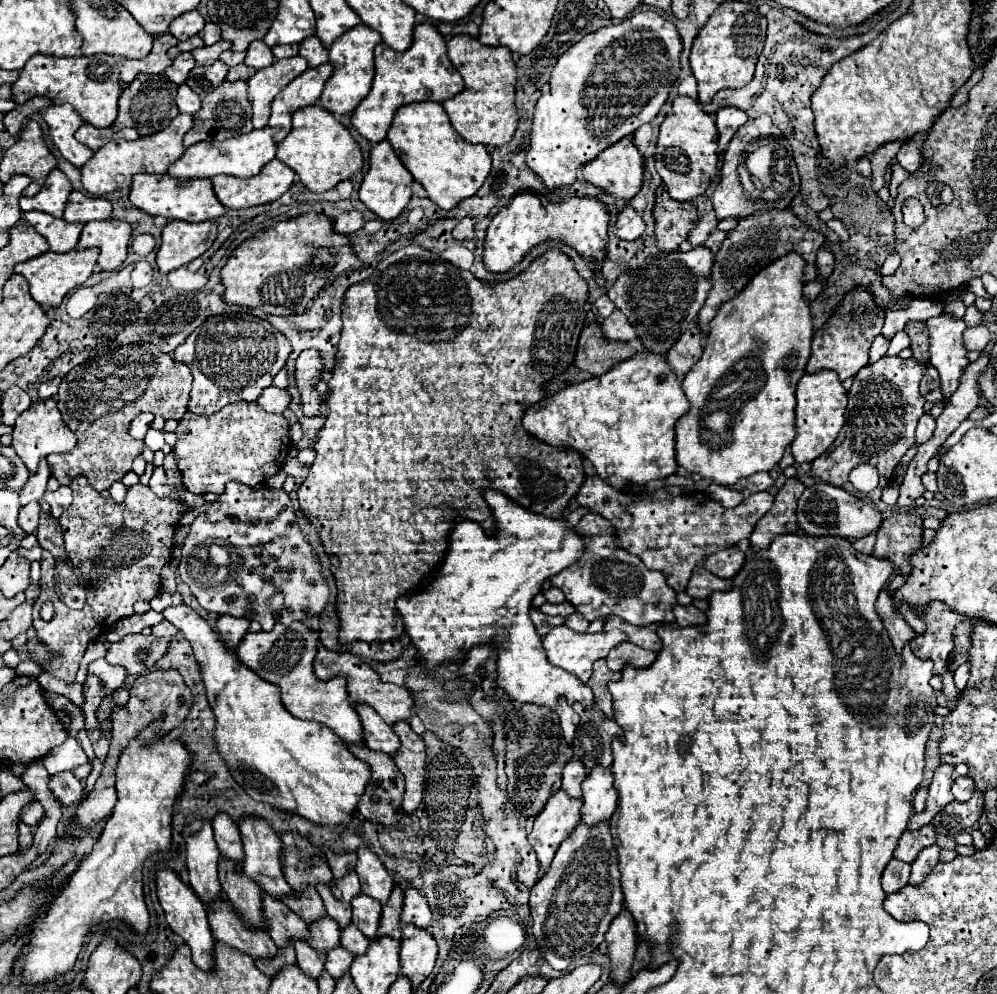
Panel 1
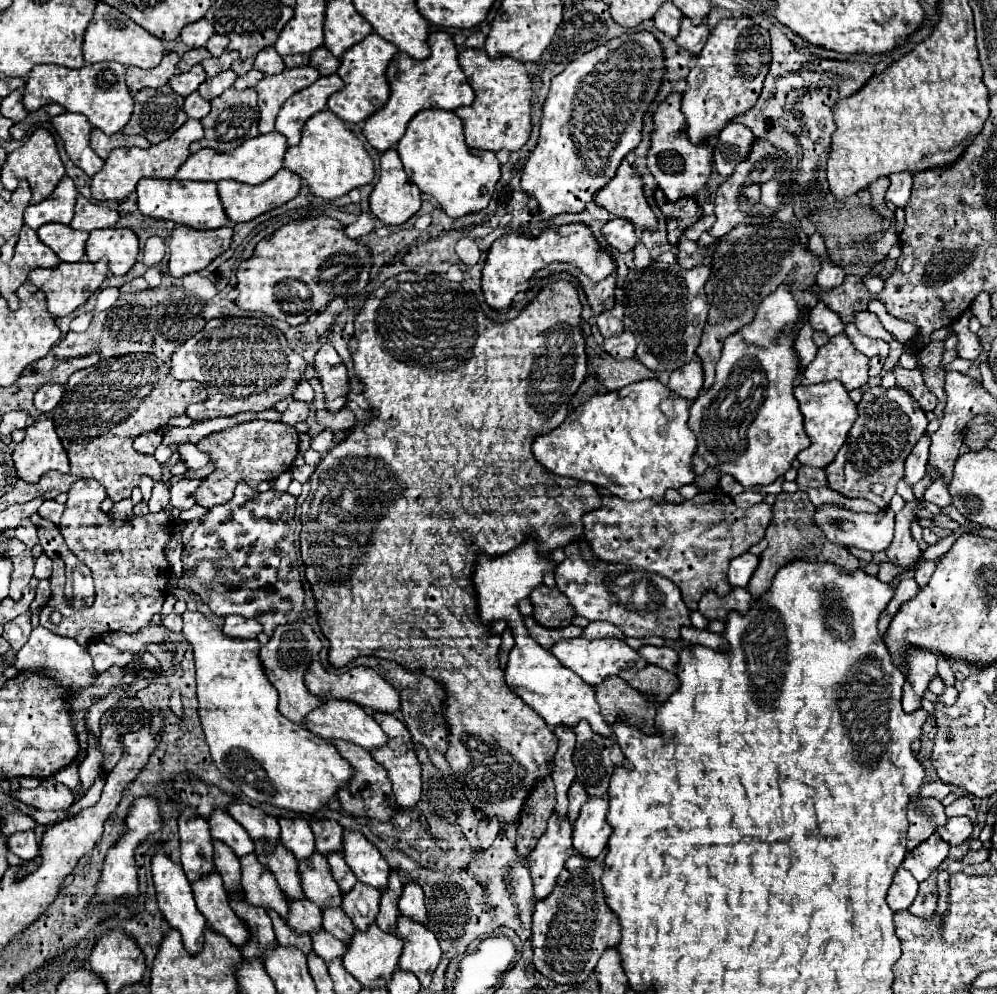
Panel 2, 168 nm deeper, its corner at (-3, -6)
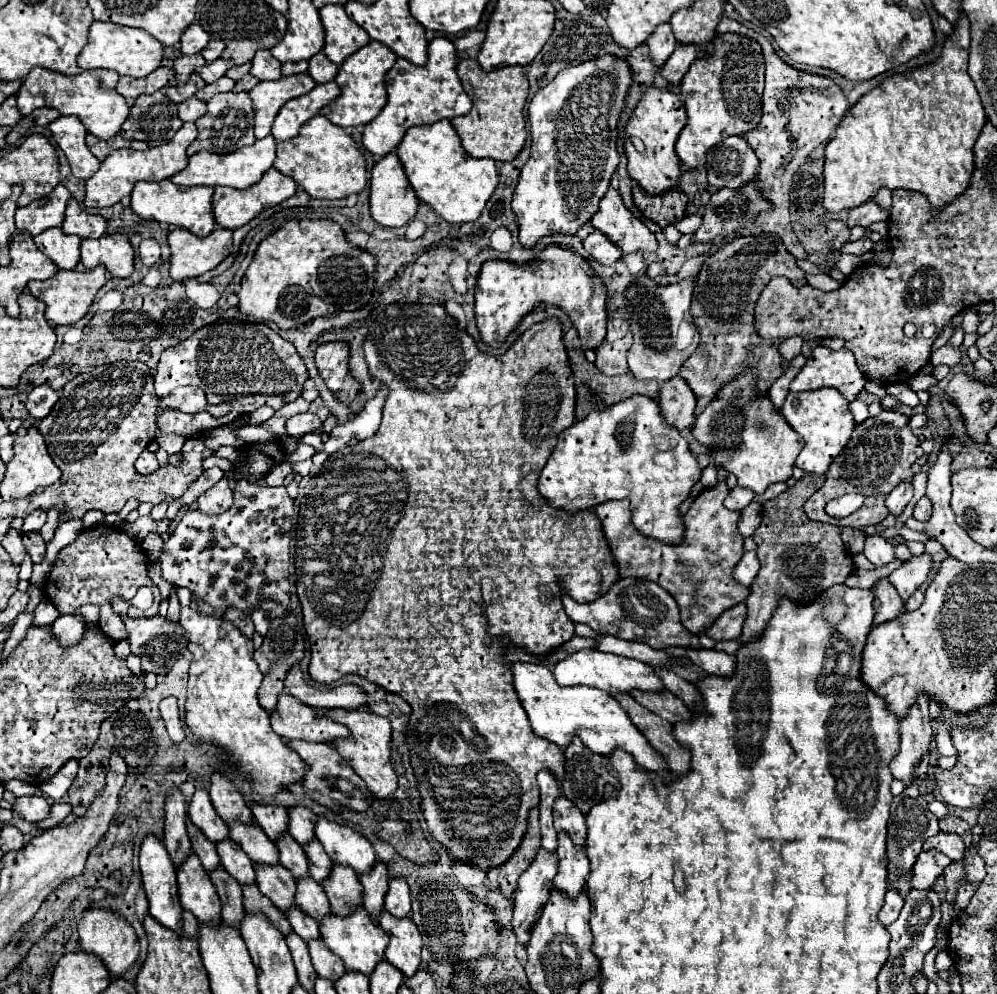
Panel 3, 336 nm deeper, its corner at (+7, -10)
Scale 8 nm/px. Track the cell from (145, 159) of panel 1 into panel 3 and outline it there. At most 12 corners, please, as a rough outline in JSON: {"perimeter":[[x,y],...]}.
{"perimeter":[[184,123],[148,151],[112,151],[86,181],[84,205],[110,207],[138,181],[164,181],[188,163],[198,135]]}

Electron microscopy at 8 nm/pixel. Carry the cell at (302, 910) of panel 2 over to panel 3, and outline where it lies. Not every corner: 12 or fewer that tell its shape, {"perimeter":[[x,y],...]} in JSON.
{"perimeter":[[256,865],[256,885],[280,911],[296,907],[296,881],[282,865]]}

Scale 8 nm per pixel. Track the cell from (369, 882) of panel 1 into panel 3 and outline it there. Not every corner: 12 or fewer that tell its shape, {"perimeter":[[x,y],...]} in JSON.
{"perimeter":[[320,817],[316,839],[358,875],[376,863],[370,841]]}

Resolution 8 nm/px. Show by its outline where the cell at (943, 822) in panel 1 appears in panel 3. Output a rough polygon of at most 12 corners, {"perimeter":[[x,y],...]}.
{"perimeter":[[958,833],[926,839],[924,849],[938,849],[952,861],[962,861],[966,851]]}

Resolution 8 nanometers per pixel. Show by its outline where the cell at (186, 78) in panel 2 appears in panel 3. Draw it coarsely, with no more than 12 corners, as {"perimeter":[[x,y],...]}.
{"perimeter":[[196,73],[184,85],[164,87],[162,91],[182,103],[206,83]]}

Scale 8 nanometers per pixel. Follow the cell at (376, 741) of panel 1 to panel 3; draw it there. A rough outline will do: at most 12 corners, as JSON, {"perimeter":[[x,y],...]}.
{"perimeter":[[280,693],[270,713],[284,739],[334,743],[346,725]]}

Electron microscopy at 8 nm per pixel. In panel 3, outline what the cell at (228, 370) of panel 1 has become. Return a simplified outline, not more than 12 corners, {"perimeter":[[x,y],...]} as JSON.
{"perimeter":[[248,319],[206,325],[166,349],[158,397],[196,385],[230,413],[166,411],[162,433],[196,437],[308,379],[290,341]]}

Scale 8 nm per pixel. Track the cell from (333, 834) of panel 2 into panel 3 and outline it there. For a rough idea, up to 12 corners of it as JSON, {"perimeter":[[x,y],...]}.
{"perimeter":[[308,807],[288,809],[288,833],[298,843],[316,839],[316,815]]}

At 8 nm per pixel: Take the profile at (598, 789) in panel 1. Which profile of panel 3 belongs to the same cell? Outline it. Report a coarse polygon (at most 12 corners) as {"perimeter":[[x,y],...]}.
{"perimeter":[[558,833],[554,889],[578,895],[588,879],[584,847]]}

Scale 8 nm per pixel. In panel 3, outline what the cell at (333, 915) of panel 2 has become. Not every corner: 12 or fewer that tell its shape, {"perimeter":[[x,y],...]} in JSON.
{"perimeter":[[312,877],[298,881],[296,903],[318,923],[330,915],[328,897]]}

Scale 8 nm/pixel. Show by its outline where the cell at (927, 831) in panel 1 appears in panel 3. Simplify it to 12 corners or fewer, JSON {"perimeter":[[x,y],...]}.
{"perimeter":[[922,851],[914,863],[912,887],[932,889],[952,861],[940,851]]}

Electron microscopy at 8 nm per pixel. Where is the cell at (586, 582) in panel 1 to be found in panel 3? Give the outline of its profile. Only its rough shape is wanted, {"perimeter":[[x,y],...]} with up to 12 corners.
{"perimeter":[[622,577],[566,615],[654,649],[700,647],[658,583]]}

